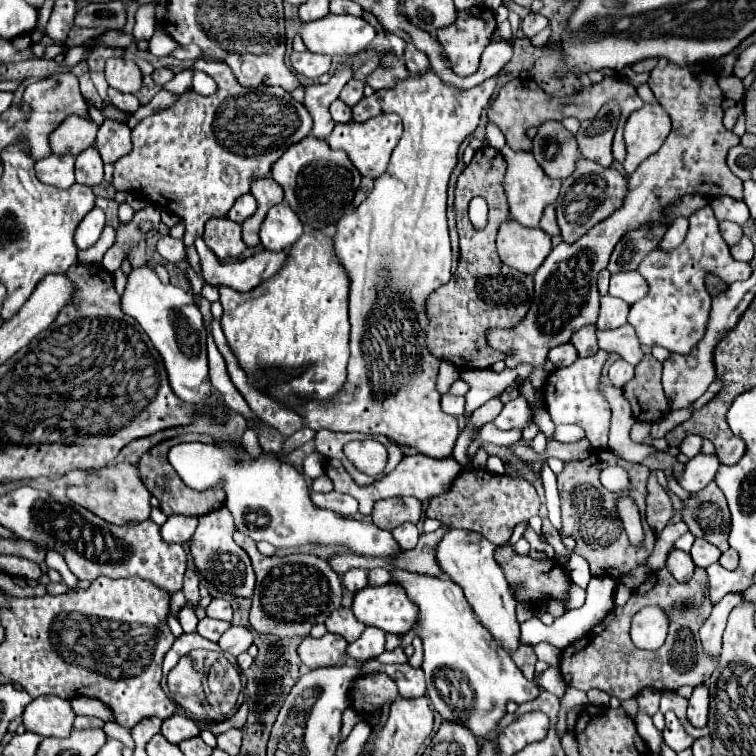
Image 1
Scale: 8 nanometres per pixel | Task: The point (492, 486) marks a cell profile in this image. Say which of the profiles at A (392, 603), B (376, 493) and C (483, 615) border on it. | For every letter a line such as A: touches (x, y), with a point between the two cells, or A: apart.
A: apart
B: touches (439, 494)
C: touches (477, 533)

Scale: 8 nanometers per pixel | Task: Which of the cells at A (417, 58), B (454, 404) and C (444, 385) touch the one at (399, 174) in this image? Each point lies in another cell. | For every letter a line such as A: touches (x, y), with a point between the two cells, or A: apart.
A: touches (420, 71)
B: touches (443, 410)
C: touches (436, 384)

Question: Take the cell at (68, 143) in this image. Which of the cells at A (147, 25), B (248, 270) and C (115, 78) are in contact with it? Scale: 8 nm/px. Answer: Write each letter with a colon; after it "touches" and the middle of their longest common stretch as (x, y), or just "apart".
A: apart
B: apart
C: apart

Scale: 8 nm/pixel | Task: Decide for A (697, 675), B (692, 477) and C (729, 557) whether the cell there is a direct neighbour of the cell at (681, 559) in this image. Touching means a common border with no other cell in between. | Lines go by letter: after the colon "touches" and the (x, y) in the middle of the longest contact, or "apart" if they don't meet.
A: touches (677, 579)
B: apart
C: apart

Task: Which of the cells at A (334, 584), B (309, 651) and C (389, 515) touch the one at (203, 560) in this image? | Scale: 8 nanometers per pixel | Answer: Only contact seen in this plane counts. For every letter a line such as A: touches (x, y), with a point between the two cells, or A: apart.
A: touches (249, 559)
B: apart
C: apart

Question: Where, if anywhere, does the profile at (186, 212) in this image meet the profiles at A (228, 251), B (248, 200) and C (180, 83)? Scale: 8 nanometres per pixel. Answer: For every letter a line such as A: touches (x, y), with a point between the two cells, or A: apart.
A: touches (210, 219)
B: touches (235, 201)
C: touches (184, 91)

